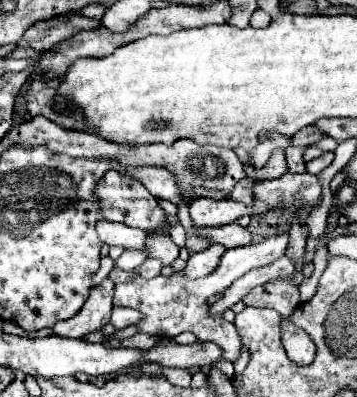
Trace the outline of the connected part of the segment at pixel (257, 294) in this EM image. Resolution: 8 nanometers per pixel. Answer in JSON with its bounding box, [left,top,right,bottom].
[242,279,300,317]

